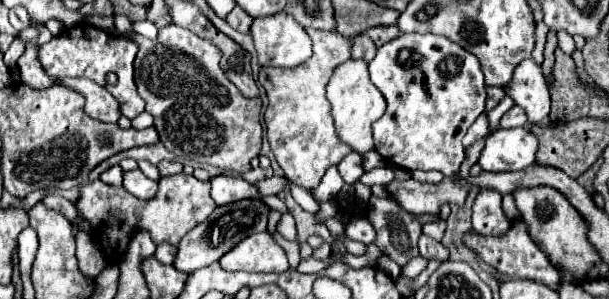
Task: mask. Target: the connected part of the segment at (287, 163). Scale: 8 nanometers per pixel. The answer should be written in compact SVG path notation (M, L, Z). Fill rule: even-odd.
M306 30L312 38L312 58L296 68L260 68L258 80L266 88L268 108L264 114L268 128L268 142L284 170L286 178L298 186L316 188L330 164L338 164L350 148L346 148L332 124L332 108L324 98L324 88L334 68L350 58L352 40L330 30Z

